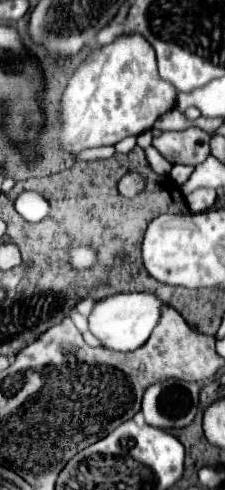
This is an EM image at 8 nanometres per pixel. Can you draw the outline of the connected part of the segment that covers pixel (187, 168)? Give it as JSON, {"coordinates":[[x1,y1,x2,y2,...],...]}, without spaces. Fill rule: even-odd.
{"coordinates":[[173,165,173,169,171,169,171,177,173,177,173,181,177,183,177,185,183,185,187,179,189,179,189,175,193,173,193,167,191,165]]}

